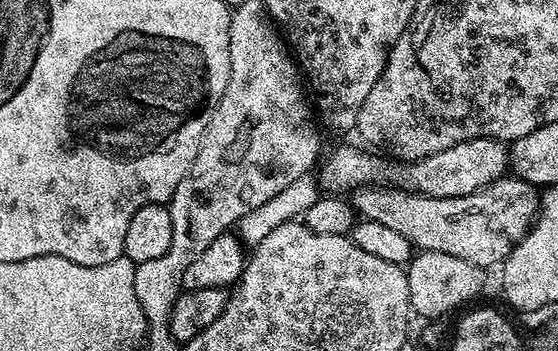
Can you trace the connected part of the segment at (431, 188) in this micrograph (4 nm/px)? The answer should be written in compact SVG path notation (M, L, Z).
M494 138L467 140L463 144L455 144L455 148L447 148L447 152L435 152L435 156L427 156L414 162L380 162L376 153L357 146L339 146L330 154L329 160L322 163L319 182L326 191L347 192L359 186L388 184L398 190L407 190L410 194L426 194L432 198L471 196L471 192L502 177L509 166L506 143L496 142Z

